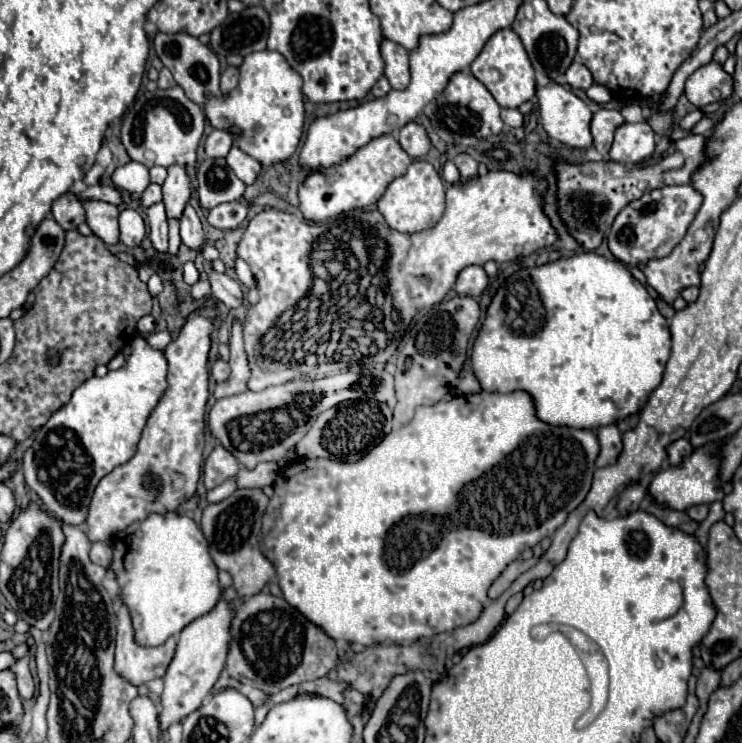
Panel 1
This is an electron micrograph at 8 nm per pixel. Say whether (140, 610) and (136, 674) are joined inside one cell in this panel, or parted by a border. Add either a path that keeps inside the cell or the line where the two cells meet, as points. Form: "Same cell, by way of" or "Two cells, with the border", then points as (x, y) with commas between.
Two cells, with the border (119, 604), (125, 605), (128, 608), (134, 632), (134, 639), (139, 646), (158, 648), (165, 644), (165, 642), (169, 638), (178, 637)

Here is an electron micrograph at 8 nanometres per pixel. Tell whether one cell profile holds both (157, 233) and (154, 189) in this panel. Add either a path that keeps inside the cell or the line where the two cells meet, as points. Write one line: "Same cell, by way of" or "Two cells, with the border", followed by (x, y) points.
Two cells, with the border (145, 210), (153, 206), (153, 204), (158, 204), (160, 201), (162, 201)

